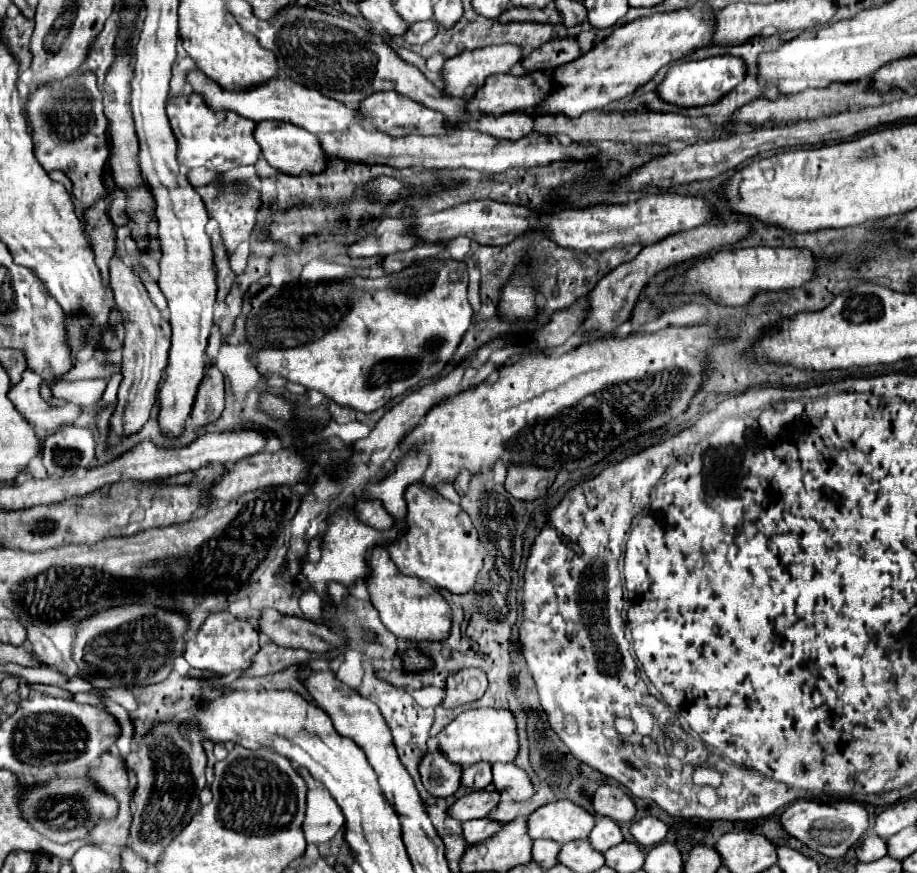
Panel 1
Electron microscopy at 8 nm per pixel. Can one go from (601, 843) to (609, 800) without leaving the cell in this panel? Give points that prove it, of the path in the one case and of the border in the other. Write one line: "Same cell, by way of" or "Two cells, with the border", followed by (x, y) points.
Two cells, with the border (597, 815), (609, 817), (610, 819), (612, 819), (612, 821), (617, 821), (619, 824)

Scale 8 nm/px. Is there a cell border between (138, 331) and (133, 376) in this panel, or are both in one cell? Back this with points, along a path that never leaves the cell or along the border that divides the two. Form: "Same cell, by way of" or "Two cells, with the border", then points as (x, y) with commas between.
Same cell, by way of (139, 355)

